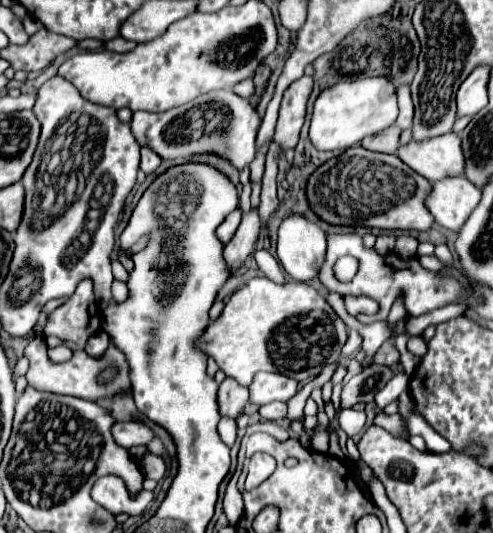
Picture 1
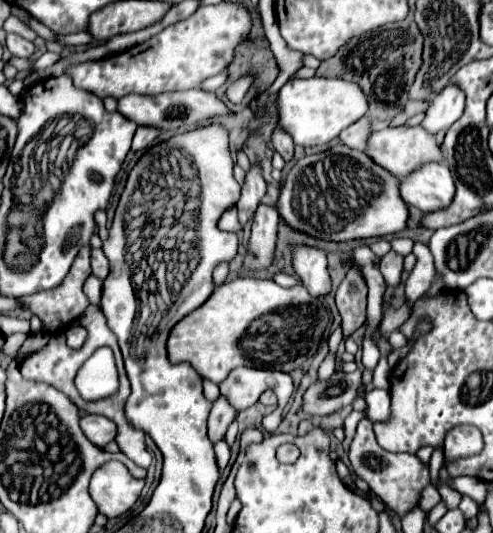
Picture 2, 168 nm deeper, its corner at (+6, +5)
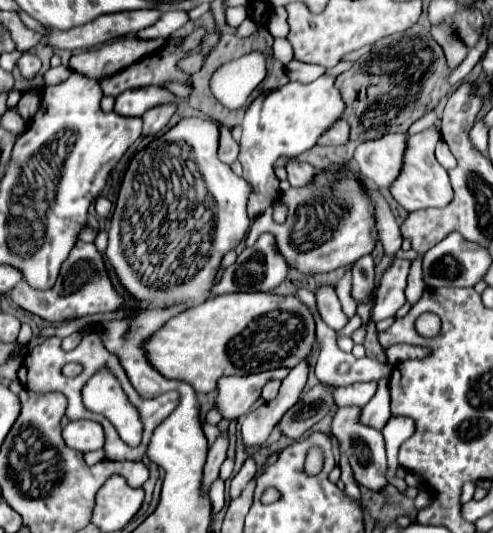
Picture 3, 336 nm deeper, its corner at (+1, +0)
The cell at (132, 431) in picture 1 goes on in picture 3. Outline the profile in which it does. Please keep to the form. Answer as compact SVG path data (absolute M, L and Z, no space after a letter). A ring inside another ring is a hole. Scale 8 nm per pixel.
M74 420L64 426L64 440L80 452L100 450L104 446L104 428L94 420Z

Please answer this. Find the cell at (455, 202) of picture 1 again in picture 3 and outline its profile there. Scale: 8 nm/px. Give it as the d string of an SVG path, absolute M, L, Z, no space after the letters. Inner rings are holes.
M428 128L420 134L408 136L408 150L404 154L404 170L400 172L400 176L396 178L396 182L390 188L396 202L400 206L404 206L408 212L422 210L422 208L442 208L452 202L454 192L450 186L448 172L434 158L434 148L436 148L438 140L442 140L440 128Z

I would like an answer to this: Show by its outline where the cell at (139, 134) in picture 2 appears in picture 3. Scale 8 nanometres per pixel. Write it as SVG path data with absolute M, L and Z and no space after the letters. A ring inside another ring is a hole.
M160 106L160 108L148 110L142 116L142 120L144 120L144 132L142 134L144 136L158 136L158 134L162 134L174 112L176 112L176 106Z

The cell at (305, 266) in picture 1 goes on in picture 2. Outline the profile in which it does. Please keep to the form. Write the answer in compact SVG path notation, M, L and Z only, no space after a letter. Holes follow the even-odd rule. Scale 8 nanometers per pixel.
M293 247L293 269L311 297L323 297L331 291L327 257L321 249Z

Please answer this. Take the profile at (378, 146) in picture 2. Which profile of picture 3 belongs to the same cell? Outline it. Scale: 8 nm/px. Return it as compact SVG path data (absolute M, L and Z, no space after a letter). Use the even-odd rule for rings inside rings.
M384 134L384 138L360 144L354 152L358 170L380 190L388 190L400 176L406 144L406 134Z

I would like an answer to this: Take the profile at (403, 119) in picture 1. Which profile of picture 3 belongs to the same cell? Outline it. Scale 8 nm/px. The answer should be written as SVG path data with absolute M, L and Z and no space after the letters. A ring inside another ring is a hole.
M431 111L420 119L415 121L409 128L409 134L413 135L419 132L422 132L431 127L440 127L441 126L441 119L436 115L434 111Z

